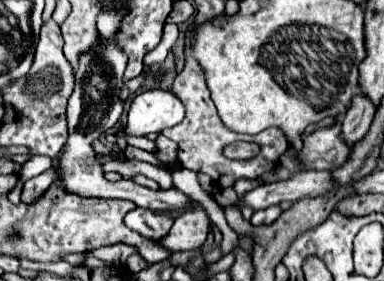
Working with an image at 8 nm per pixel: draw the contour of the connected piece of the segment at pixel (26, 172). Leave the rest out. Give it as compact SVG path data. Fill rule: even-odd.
M32 156L20 171L21 185L25 180L36 177L52 166L52 159L47 156Z

